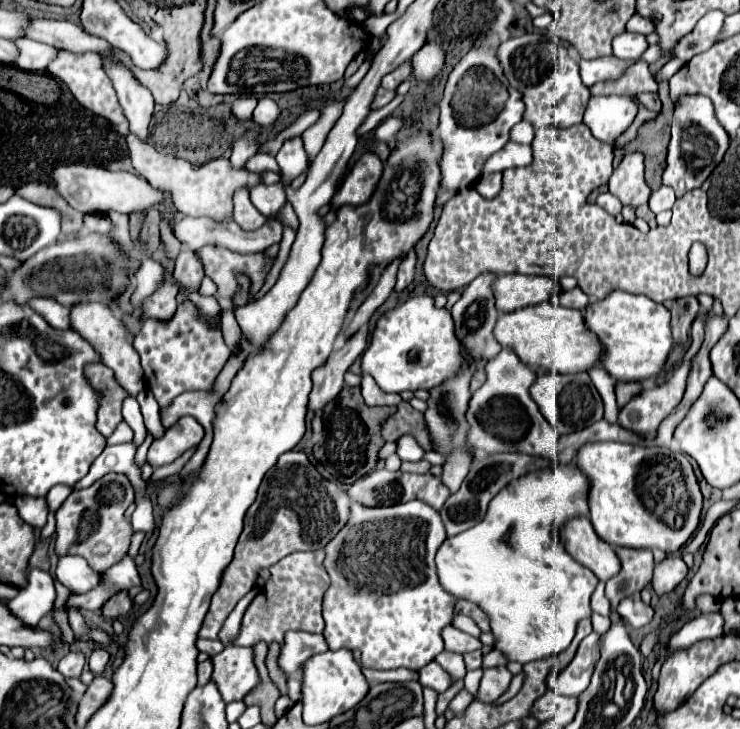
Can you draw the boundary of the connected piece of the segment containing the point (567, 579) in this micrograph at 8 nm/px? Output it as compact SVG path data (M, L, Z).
M575 463L571 465L565 465L565 467L557 467L557 469L543 469L543 471L535 471L531 473L531 477L523 477L523 481L513 481L511 485L507 485L507 489L503 489L503 493L499 493L499 497L495 497L495 501L491 501L489 509L487 509L487 515L481 523L477 523L475 527L455 535L455 537L447 537L445 543L439 547L437 555L435 555L435 565L437 565L437 577L439 577L439 585L453 597L459 597L459 599L465 599L465 601L471 601L475 605L479 605L491 619L491 633L495 637L495 649L499 649L507 663L511 661L517 661L521 665L529 663L529 661L537 661L537 659L545 659L545 657L551 657L551 655L559 655L561 651L565 651L575 635L575 627L581 619L585 617L591 617L591 595L599 583L599 579L595 577L593 571L589 571L587 567L583 567L581 563L577 563L565 549L563 545L557 541L557 533L563 526L565 521L577 517L580 515L587 516L589 514L589 505L587 505L587 489L589 489L589 481L587 477L583 477L583 473L579 471L579 467Z

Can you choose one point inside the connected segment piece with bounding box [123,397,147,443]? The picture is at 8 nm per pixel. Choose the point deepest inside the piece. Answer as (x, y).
(131, 412)

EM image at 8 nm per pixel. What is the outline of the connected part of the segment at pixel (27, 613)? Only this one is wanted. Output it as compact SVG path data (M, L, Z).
M31 569L27 587L7 601L7 609L21 619L25 625L37 625L43 615L47 615L55 601L53 577L47 571Z

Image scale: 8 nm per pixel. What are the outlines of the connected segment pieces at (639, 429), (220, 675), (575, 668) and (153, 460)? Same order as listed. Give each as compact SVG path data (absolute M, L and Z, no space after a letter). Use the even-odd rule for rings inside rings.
M693 321L693 327L691 327L691 345L689 349L685 351L683 355L683 361L681 365L673 371L673 375L663 383L663 385L657 385L657 387L651 387L651 389L645 389L639 397L631 399L631 403L627 403L621 413L619 413L619 423L629 429L629 431L635 431L639 435L645 435L645 437L653 437L659 423L679 405L679 401L683 399L683 393L685 393L685 387L687 387L687 377L689 377L689 371L691 371L691 361L693 357L697 355L699 347L703 343L703 321Z
M225 647L221 653L217 653L213 657L213 681L219 685L219 691L223 695L223 701L237 701L237 699L243 699L257 683L259 683L259 675L257 675L257 669L253 665L253 653L251 653L251 647Z
M591 633L581 641L573 661L547 679L547 687L565 697L579 697L589 685L595 661L599 661L599 635Z
M189 415L181 417L171 429L163 433L163 437L151 443L149 453L147 453L147 463L151 467L169 465L177 457L181 457L187 449L199 445L201 439L203 439L203 427L197 423L197 419Z

